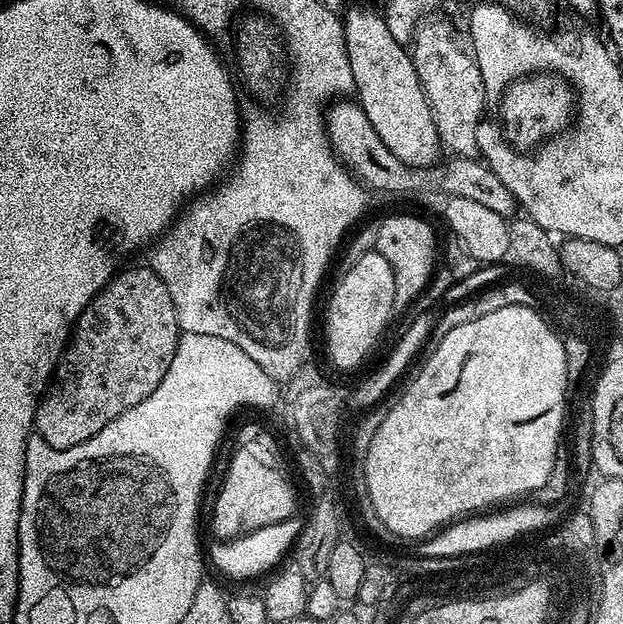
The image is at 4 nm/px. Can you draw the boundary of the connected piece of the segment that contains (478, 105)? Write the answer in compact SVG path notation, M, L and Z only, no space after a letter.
M438 16L424 17L417 26L410 44L412 62L418 71L422 91L430 103L441 146L458 157L476 157L480 151L478 127L486 116L482 71L475 56L465 46L465 50L460 46L455 27L446 18Z

